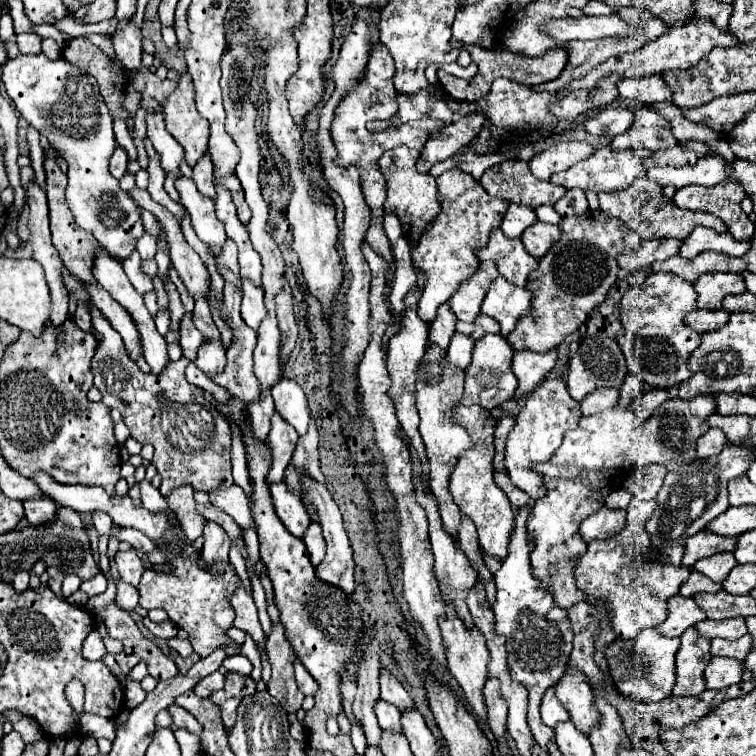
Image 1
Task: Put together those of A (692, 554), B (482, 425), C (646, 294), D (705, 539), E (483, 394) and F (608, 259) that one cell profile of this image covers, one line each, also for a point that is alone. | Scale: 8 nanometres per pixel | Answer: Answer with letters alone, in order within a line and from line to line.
A D
B
C
E
F

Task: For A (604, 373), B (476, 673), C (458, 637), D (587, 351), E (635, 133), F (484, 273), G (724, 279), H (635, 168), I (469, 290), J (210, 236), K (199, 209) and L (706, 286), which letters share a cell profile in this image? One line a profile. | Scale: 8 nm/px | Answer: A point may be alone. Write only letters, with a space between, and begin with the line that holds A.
A D
B C
E
F I
G L
H
J K

